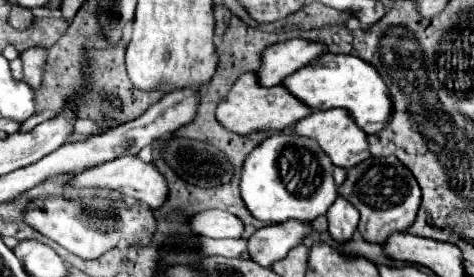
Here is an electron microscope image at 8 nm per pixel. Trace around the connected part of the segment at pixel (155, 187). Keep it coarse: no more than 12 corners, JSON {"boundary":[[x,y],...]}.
{"boundary":[[121,156],[75,174],[67,188],[109,188],[159,208],[167,182]]}

